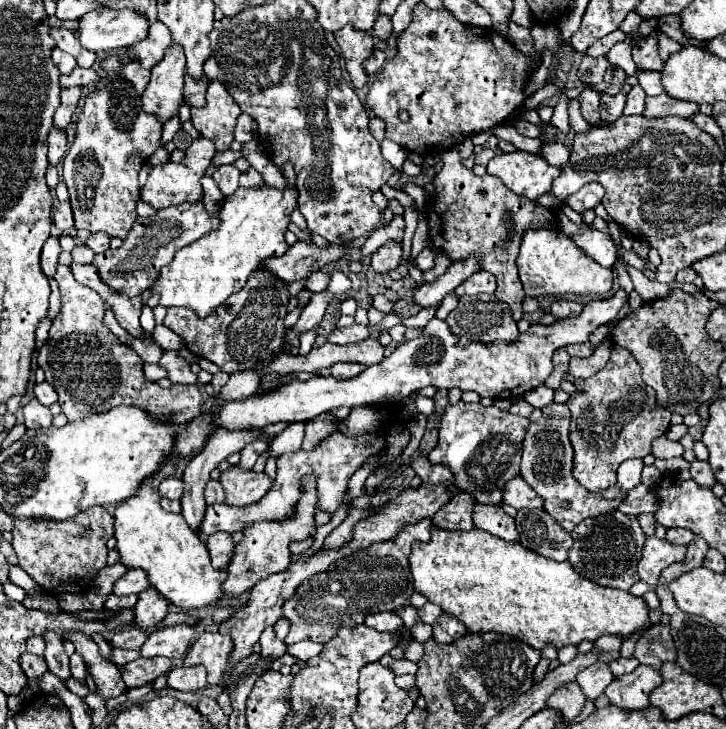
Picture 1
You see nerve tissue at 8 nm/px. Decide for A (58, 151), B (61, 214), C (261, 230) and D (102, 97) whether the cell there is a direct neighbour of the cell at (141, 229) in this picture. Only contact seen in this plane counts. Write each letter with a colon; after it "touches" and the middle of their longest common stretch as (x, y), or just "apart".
A: apart
B: apart
C: touches (185, 246)
D: touches (130, 228)

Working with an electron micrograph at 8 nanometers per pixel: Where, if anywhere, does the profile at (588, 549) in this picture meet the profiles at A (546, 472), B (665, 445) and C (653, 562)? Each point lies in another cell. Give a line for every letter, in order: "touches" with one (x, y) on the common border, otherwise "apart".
A: touches (592, 516)
B: apart
C: touches (640, 559)

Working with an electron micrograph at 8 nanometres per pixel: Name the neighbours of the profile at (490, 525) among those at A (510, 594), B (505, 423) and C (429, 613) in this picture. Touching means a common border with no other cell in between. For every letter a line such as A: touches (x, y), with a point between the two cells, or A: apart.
A: touches (496, 536)
B: touches (488, 504)
C: apart

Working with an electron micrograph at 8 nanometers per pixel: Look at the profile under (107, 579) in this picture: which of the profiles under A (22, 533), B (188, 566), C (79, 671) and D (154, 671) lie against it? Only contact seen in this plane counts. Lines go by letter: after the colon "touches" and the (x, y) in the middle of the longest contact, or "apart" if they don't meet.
A: touches (96, 574)
B: touches (124, 564)
C: apart
D: apart

